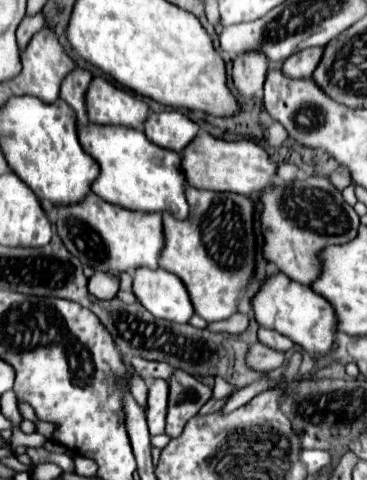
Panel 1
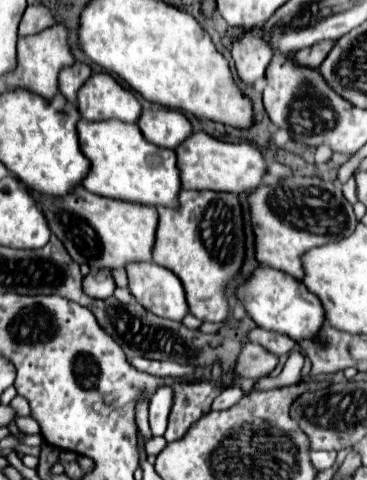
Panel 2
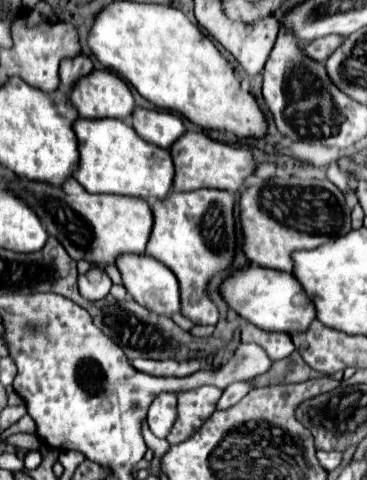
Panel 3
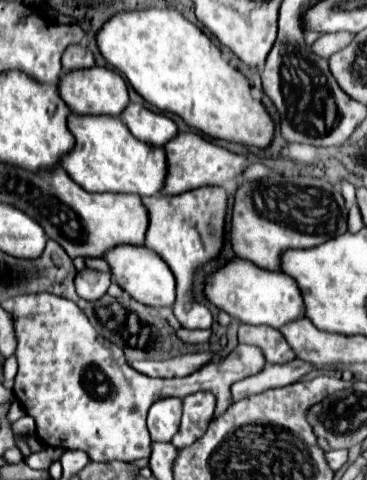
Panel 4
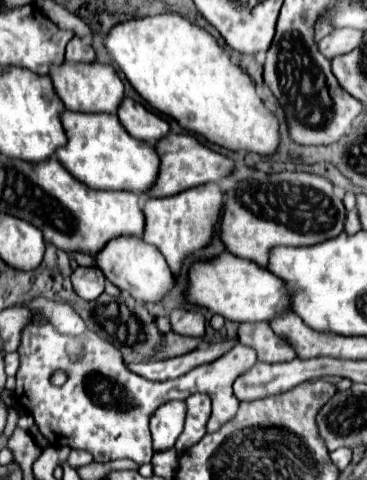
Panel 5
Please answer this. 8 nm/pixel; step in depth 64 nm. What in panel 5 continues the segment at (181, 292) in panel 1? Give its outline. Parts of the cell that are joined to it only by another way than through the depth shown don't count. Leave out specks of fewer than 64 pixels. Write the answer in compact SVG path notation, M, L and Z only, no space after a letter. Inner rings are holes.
M116 236L104 246L104 252L96 252L96 266L108 276L108 282L132 294L132 298L140 304L158 302L172 288L174 278L164 260L164 256L150 244L146 244L140 236Z

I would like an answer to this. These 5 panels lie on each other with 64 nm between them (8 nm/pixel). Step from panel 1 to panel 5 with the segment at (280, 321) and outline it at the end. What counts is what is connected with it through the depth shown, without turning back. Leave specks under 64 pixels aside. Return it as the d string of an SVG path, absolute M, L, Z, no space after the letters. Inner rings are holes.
M222 252L210 260L198 260L188 268L186 302L234 322L268 322L290 310L290 296L280 278L266 268L256 266L256 262L236 258L230 252Z

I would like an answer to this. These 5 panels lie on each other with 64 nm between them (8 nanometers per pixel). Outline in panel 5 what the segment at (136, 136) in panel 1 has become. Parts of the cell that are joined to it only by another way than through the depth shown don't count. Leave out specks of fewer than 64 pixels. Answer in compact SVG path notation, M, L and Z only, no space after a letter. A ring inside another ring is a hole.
M64 110L60 122L66 132L66 144L56 150L56 158L72 176L76 176L86 186L100 190L130 190L142 194L154 184L160 168L154 146L132 138L124 130L116 114L84 116L80 112Z

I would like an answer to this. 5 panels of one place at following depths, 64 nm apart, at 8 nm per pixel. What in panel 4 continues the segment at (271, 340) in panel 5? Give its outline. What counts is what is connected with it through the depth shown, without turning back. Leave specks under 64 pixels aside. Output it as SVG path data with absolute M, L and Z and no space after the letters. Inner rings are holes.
M240 324L238 342L240 344L258 346L262 350L266 362L282 364L282 362L290 362L292 360L292 348L288 346L284 336L280 336L280 332L276 328Z

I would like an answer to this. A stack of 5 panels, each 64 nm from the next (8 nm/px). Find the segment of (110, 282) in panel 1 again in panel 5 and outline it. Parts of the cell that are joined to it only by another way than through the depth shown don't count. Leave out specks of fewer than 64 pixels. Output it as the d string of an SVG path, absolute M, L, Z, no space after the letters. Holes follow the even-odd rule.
M78 266L72 272L72 284L78 296L82 296L84 300L96 300L104 292L106 278L98 268Z

